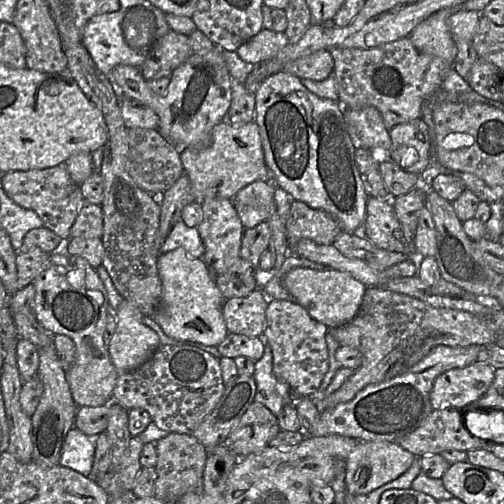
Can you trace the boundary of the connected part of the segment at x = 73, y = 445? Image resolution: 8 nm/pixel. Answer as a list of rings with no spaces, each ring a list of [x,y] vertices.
[[[72,427],[63,442],[60,465],[89,477],[96,447],[97,435],[87,436]]]

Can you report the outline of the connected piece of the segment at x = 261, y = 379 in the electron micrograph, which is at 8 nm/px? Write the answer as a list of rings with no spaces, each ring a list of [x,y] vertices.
[[[265,343],[263,356],[254,363],[255,401],[277,416],[283,407],[294,404],[296,396],[287,383],[276,377],[272,363],[271,347]]]

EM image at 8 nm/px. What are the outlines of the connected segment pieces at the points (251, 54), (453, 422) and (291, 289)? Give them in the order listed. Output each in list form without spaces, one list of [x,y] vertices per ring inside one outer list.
[[[263,28],[240,45],[236,52],[243,61],[258,64],[274,58],[288,43],[285,33]]]
[[[471,407],[466,408],[442,408],[433,410],[428,418],[413,432],[402,437],[397,443],[415,456],[441,454],[446,450],[470,450],[485,449],[489,440],[473,435],[466,427],[466,415]]]
[[[297,267],[283,278],[283,286],[308,314],[328,328],[335,328],[350,322],[358,313],[367,287],[346,272],[328,269],[318,271]]]

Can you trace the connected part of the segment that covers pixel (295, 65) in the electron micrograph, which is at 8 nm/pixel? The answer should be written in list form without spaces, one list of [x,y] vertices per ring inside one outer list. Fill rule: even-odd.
[[[319,50],[313,54],[287,63],[280,72],[292,74],[300,79],[322,81],[334,71],[334,61],[328,50]]]

